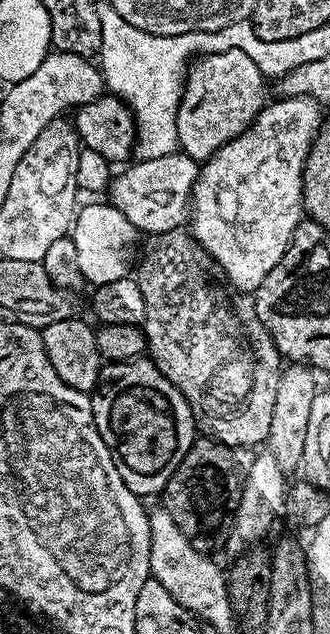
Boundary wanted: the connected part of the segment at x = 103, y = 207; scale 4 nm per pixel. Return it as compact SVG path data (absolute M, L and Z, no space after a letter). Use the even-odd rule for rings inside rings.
M110 202L87 203L84 207L82 204L78 208L69 238L77 245L77 261L81 264L83 278L88 284L98 285L126 279L132 274L141 235L129 217L112 207Z

